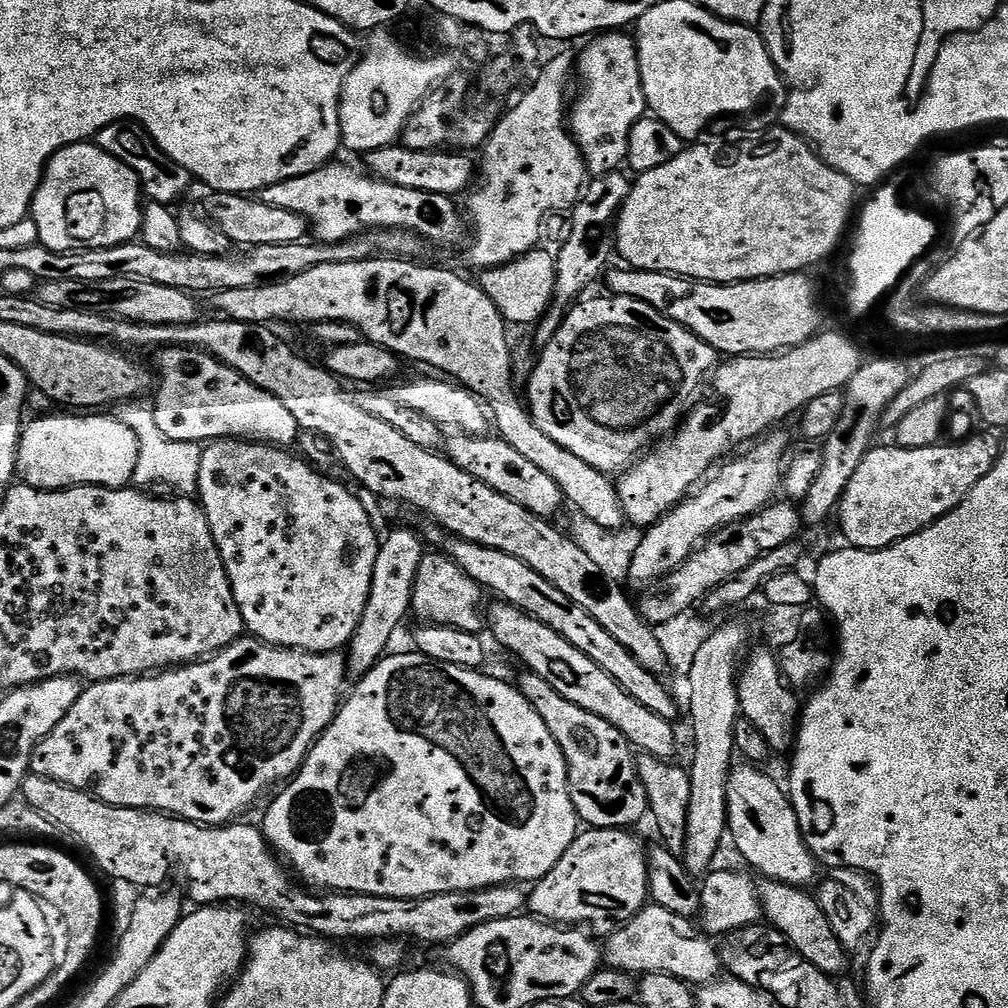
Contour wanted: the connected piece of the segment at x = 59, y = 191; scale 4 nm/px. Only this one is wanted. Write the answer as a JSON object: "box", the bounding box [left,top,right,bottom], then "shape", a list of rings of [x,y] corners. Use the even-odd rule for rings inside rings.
{"box":[30,143,142,252],"shape":[[[95,143],[72,144],[48,161],[44,179],[36,187],[30,219],[37,224],[38,240],[55,252],[82,252],[85,248],[113,248],[133,243],[141,235],[142,189],[140,179],[118,158],[106,154]]]}

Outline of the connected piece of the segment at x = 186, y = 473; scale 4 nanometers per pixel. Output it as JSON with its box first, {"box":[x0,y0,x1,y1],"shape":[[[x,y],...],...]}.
{"box":[114,402,203,496],"shape":[[[140,402],[121,403],[114,412],[116,420],[134,430],[140,442],[139,464],[133,476],[133,483],[146,486],[148,482],[160,482],[180,492],[184,496],[195,495],[199,491],[198,472],[201,470],[203,447],[194,443],[167,441],[158,428],[153,407],[140,405]]]}

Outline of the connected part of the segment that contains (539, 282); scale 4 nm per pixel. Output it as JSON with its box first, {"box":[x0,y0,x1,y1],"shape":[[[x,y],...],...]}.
{"box":[479,250,556,325],"shape":[[[533,250],[519,260],[512,260],[497,268],[489,268],[479,277],[481,290],[491,298],[494,306],[504,316],[509,325],[535,325],[540,317],[552,307],[552,298],[556,294],[556,258],[550,251]]]}

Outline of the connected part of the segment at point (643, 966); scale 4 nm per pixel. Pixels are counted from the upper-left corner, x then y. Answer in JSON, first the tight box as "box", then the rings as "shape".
{"box":[602,903,722,986],"shape":[[[649,903],[637,916],[621,923],[605,943],[602,956],[607,967],[633,974],[661,972],[676,976],[692,986],[713,983],[722,972],[722,956],[713,941],[691,919],[679,916],[662,906]]]}

